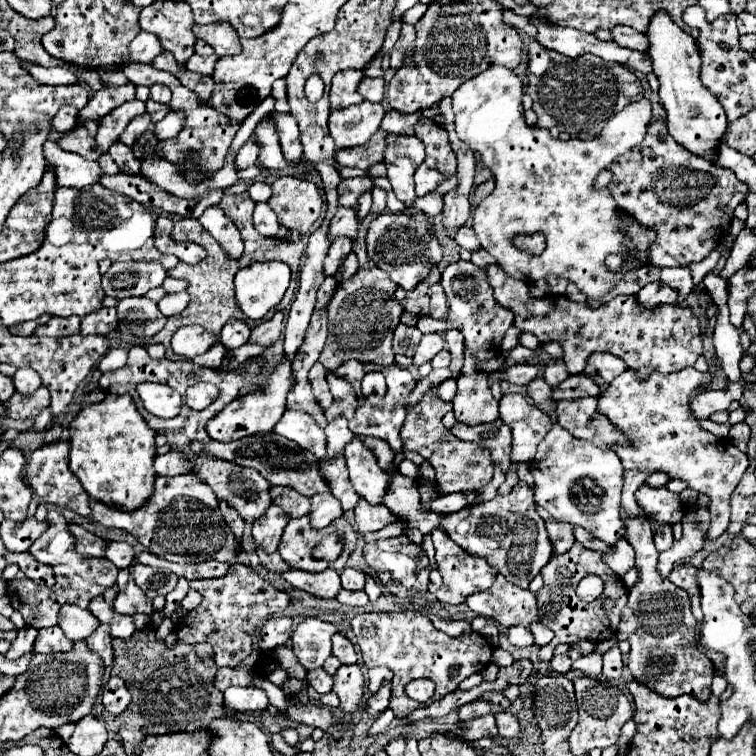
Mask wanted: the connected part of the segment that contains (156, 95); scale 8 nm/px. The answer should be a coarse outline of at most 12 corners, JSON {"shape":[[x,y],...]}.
{"shape":[[166,85],[150,87],[150,99],[168,105],[170,89]]}

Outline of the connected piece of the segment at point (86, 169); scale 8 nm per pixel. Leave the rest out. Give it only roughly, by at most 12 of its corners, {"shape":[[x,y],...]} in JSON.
{"shape":[[46,141],[44,157],[56,185],[86,187],[102,169],[76,153]]}

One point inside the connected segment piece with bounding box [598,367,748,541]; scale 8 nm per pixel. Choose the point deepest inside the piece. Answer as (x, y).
(654, 412)

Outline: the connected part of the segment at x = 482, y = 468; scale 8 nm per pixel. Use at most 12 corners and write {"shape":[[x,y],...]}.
{"shape":[[436,387],[408,411],[404,451],[436,469],[442,495],[478,491],[494,473],[488,449],[442,425],[452,403]]}

